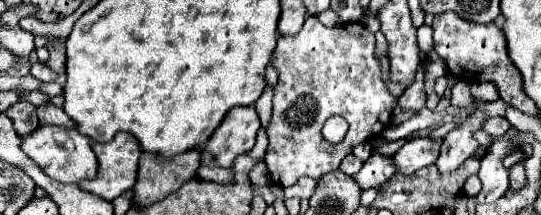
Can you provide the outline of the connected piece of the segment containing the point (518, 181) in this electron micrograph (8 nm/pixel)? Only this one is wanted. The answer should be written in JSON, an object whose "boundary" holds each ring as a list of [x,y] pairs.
{"boundary":[[[523,162],[513,164],[509,178],[511,178],[511,190],[521,190],[525,186],[525,164]]]}

